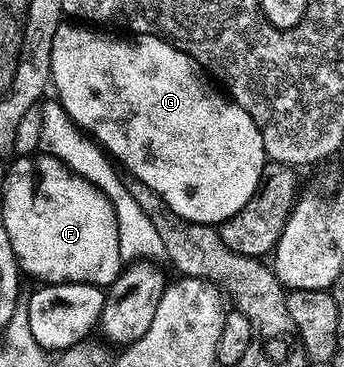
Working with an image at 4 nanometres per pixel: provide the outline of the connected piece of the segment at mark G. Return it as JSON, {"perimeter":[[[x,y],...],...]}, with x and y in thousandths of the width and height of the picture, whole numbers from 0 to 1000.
{"perimeter":[[[203,54],[183,57],[163,76],[163,98],[151,98],[145,144],[145,218],[151,245],[169,253],[160,256],[163,275],[192,297],[206,327],[235,354],[250,357],[369,477],[430,501],[430,512],[442,512],[442,523],[462,529],[477,556],[488,556],[488,567],[512,578],[512,589],[549,605],[590,605],[599,616],[642,610],[674,589],[686,589],[686,578],[698,578],[698,567],[709,567],[709,556],[721,556],[721,545],[747,529],[762,490],[762,463],[779,439],[767,414],[767,381],[756,371],[756,349],[744,349],[744,327],[733,327],[733,316],[721,316],[721,305],[709,305],[698,283],[686,283],[680,270],[648,253],[608,210],[593,207],[567,169],[523,131],[512,131],[503,114],[459,104],[451,93],[390,93],[366,98],[378,104],[340,104],[337,95],[305,93],[297,82],[305,79],[276,76],[262,65],[218,65]]]}

